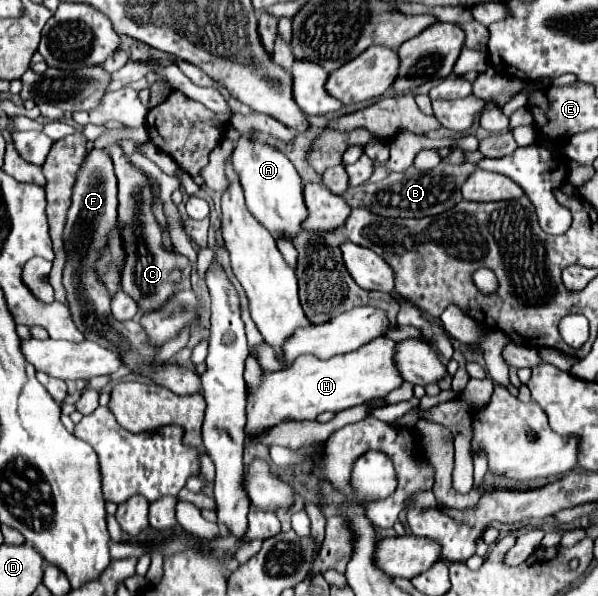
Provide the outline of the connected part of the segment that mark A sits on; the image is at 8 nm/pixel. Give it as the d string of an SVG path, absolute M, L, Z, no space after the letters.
M239 137L237 147L231 155L231 163L235 173L239 175L241 187L245 191L247 209L273 233L289 233L291 237L301 231L301 221L307 217L305 201L303 201L303 183L293 167L293 163L271 143Z

